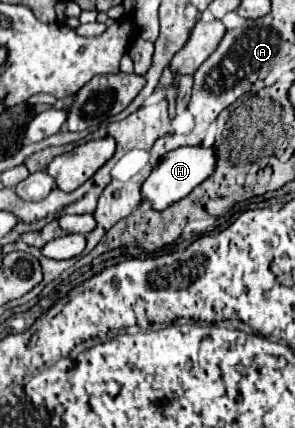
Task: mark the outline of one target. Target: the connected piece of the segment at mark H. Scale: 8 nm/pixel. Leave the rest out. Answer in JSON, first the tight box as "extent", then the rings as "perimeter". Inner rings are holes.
{"extent":[143,147,217,209],"perimeter":[[[179,147],[175,151],[165,153],[165,157],[159,161],[157,167],[153,167],[151,175],[143,183],[143,201],[151,201],[153,209],[165,209],[171,203],[183,199],[189,195],[199,183],[203,183],[207,177],[213,175],[217,163],[217,149],[215,147]]]}

